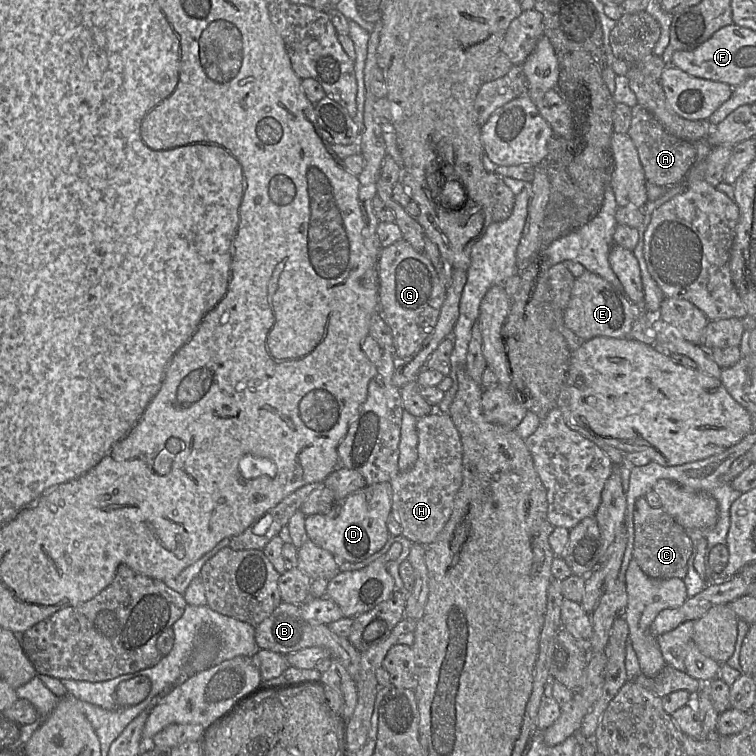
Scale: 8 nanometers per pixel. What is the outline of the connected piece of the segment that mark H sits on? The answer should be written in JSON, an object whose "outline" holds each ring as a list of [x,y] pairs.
{"outline":[[[434,410],[417,418],[418,457],[406,472],[399,472],[390,481],[391,512],[397,517],[402,535],[414,544],[432,543],[449,520],[454,498],[462,484],[463,447],[457,428],[448,413]]]}

